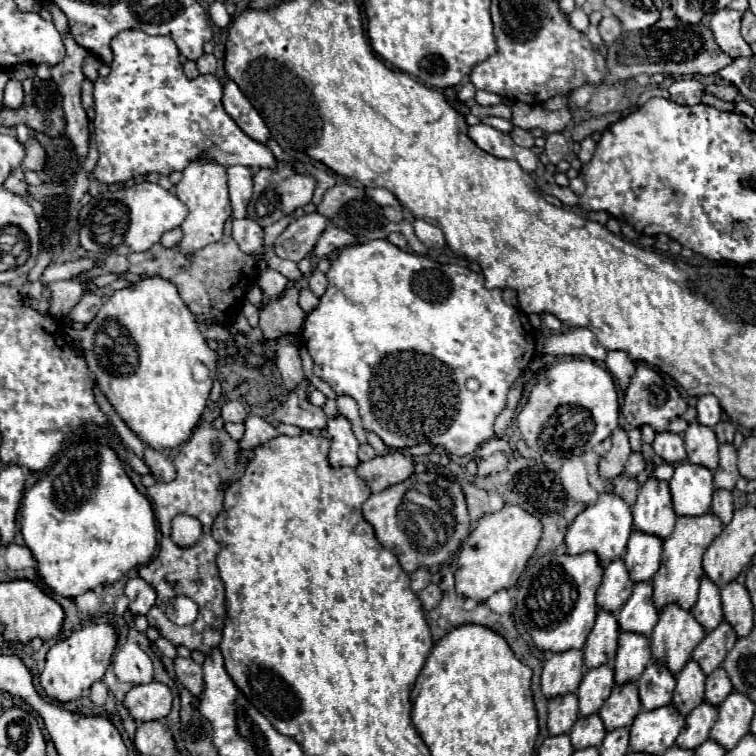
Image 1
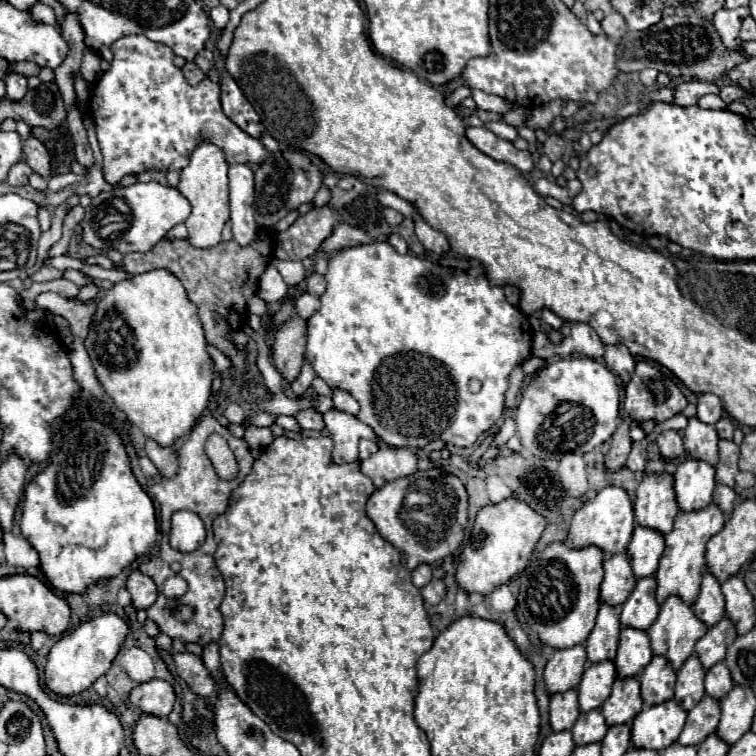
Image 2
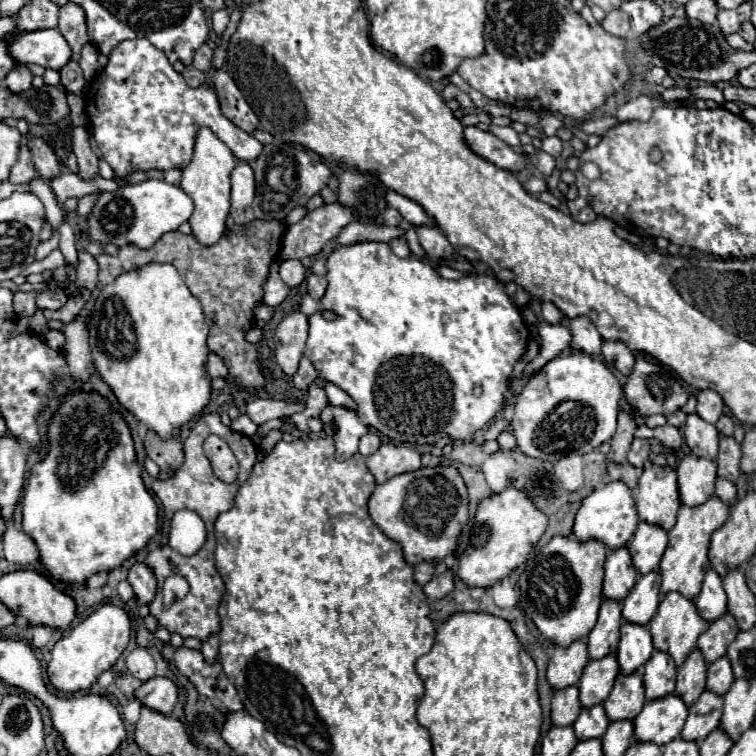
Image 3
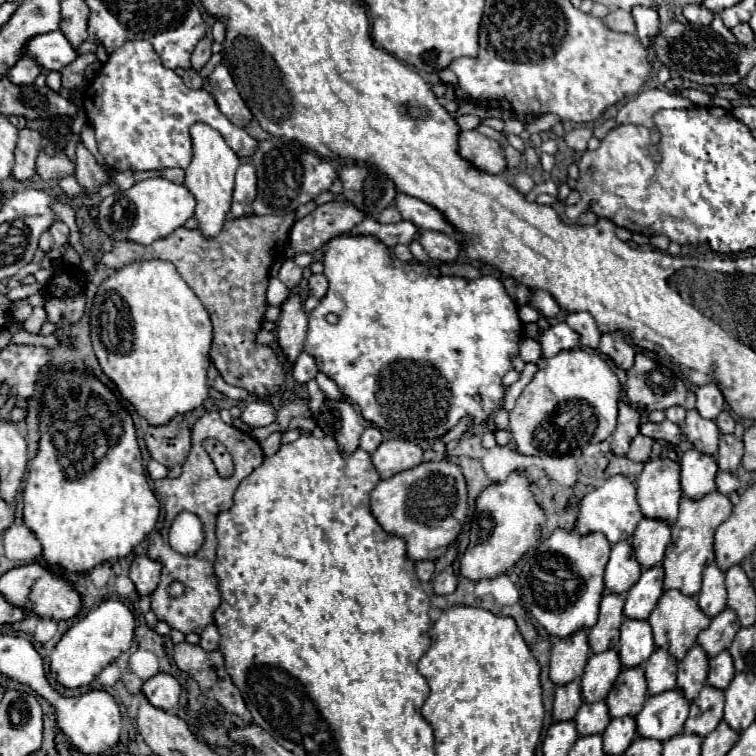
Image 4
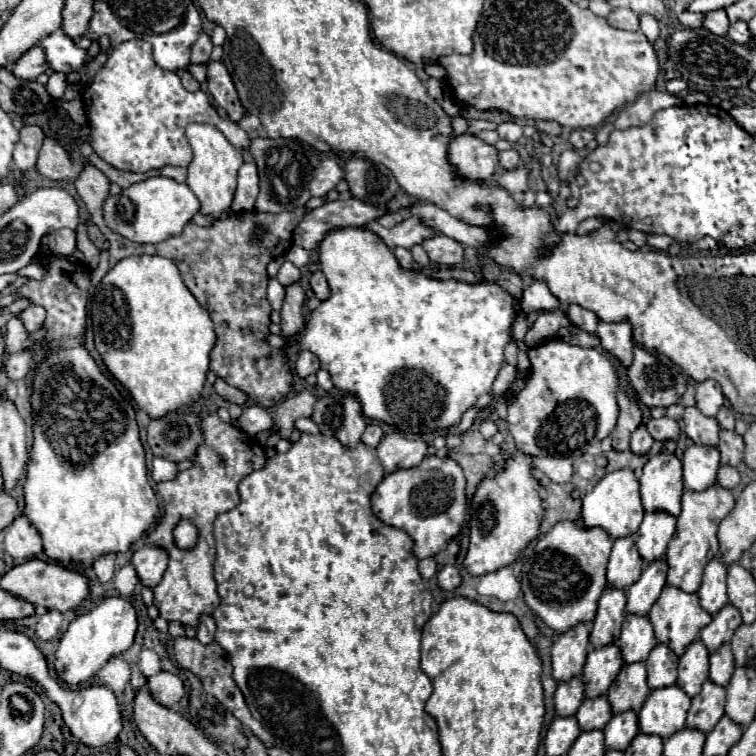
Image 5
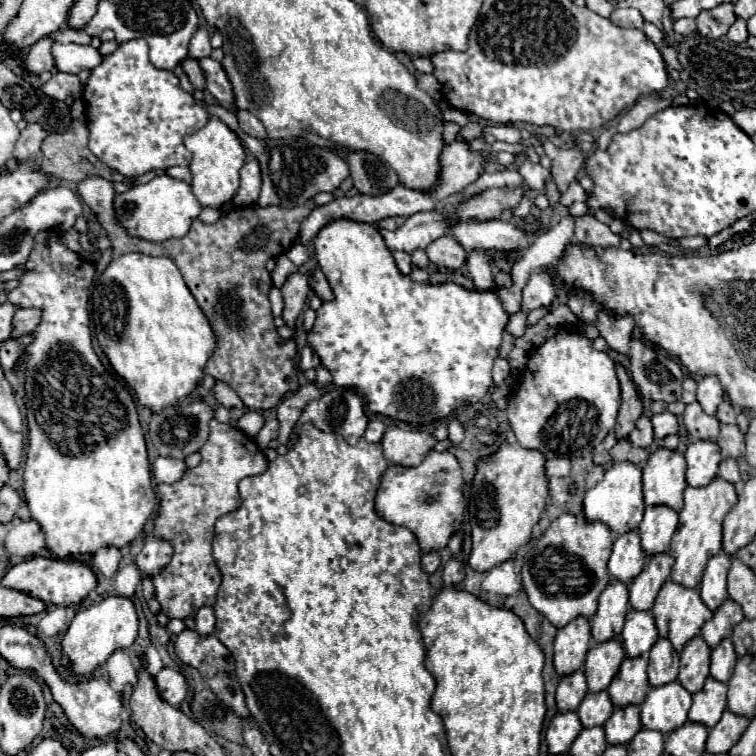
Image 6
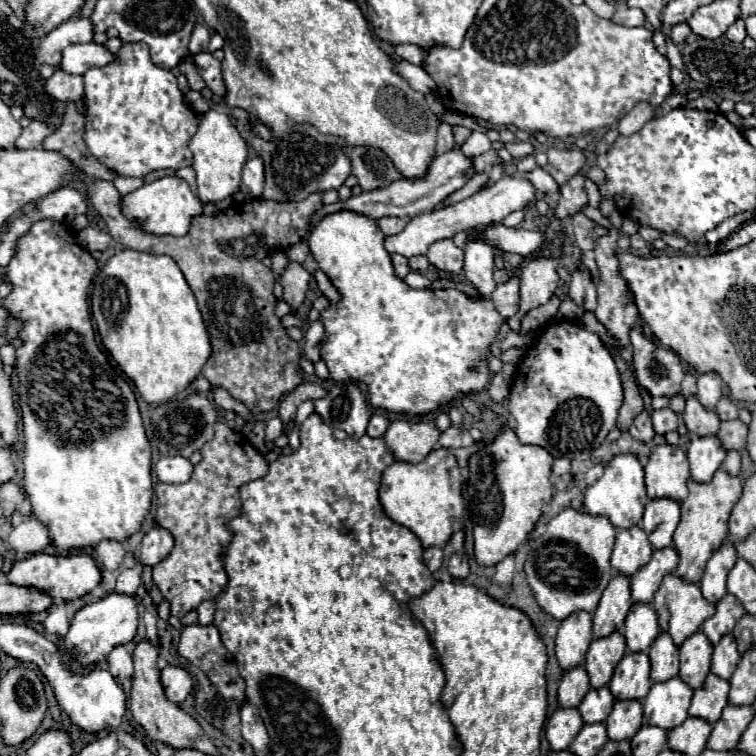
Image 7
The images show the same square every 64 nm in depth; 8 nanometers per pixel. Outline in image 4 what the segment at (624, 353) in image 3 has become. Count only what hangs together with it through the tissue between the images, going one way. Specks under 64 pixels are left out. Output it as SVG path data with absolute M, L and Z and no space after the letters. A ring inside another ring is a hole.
M620 332L602 334L600 352L606 354L618 368L622 368L622 370L626 370L626 372L632 368L634 356L636 356L636 350L624 340L624 336L622 336Z

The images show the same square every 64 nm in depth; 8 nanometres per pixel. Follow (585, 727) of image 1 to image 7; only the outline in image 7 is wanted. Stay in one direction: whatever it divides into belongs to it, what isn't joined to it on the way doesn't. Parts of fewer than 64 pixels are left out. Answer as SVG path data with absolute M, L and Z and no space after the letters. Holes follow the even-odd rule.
M604 686L598 690L590 690L584 696L584 700L578 706L578 712L586 724L596 724L608 718L608 714L612 712L612 706L614 706L614 696Z

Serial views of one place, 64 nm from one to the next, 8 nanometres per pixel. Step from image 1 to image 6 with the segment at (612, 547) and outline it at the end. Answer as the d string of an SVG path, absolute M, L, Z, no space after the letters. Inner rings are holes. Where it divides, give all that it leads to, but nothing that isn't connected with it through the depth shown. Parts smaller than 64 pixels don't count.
M630 462L614 464L606 470L602 482L598 482L584 496L584 516L588 522L602 522L612 532L624 534L638 528L644 516L644 500L642 500L642 472L638 466Z

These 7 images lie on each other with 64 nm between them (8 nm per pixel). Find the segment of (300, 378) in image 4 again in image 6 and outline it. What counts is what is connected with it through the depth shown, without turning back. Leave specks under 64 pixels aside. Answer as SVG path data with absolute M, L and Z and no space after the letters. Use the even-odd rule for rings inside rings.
M304 346L302 352L300 352L300 364L298 364L298 368L302 372L306 372L306 370L318 368L318 366L320 366L320 358L316 356L316 352L310 346Z

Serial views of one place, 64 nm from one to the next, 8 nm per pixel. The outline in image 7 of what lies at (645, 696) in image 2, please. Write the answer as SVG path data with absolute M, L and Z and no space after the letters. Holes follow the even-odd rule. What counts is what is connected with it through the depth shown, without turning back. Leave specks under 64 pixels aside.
M662 632L648 650L650 656L650 678L654 682L664 682L678 676L678 648L674 646L668 632Z

